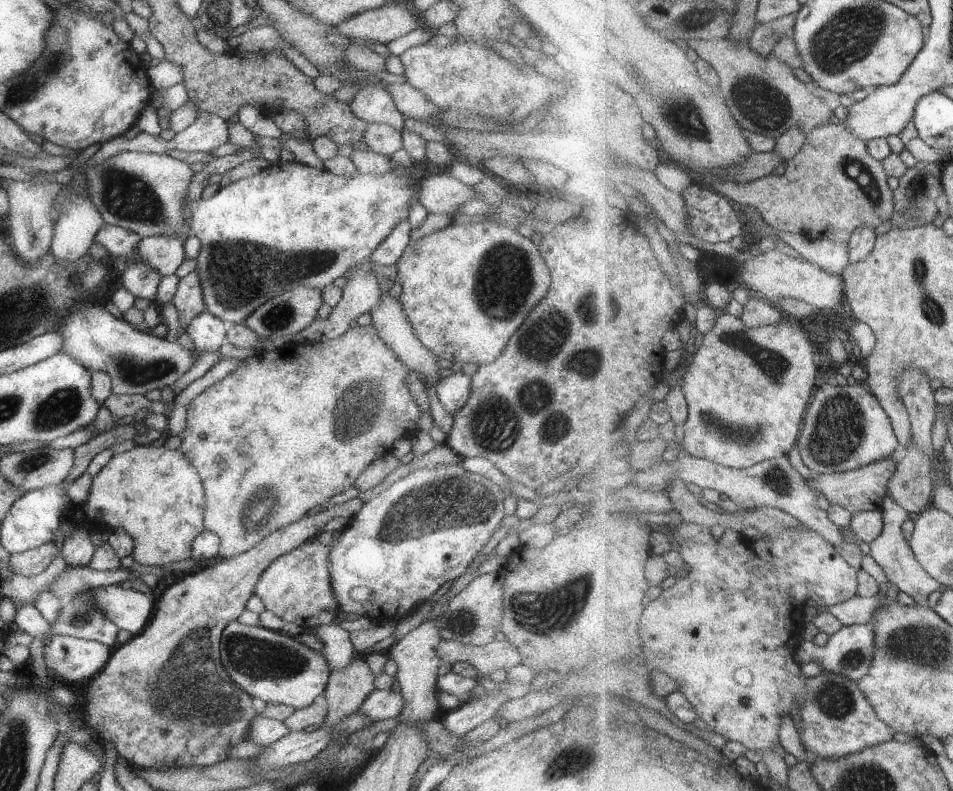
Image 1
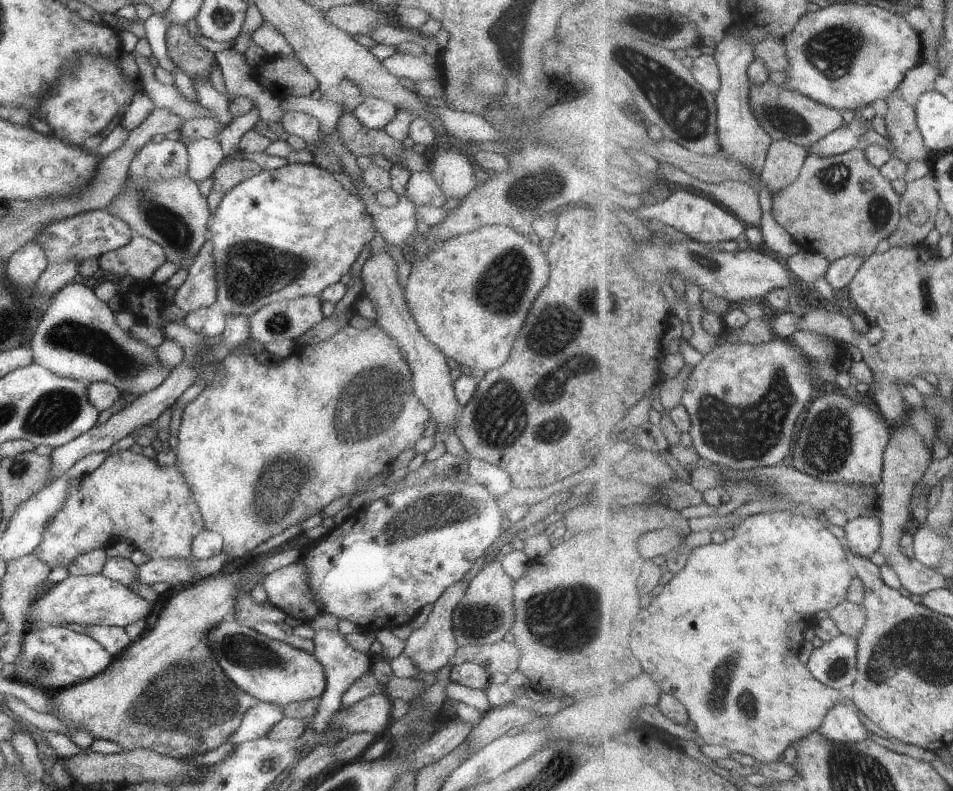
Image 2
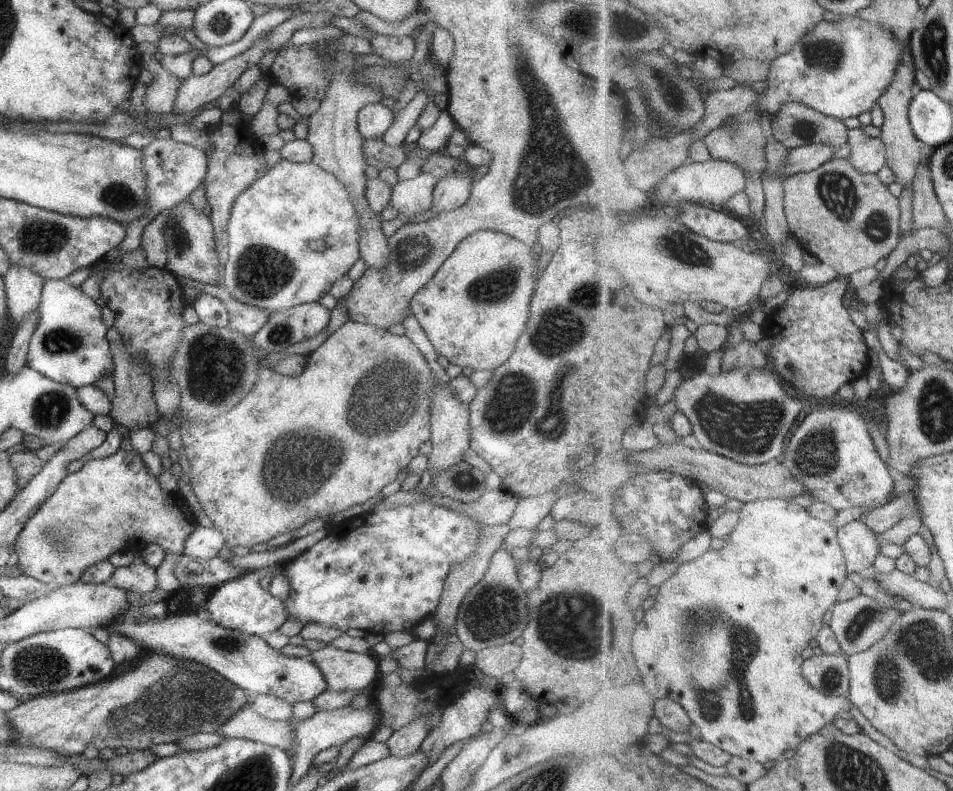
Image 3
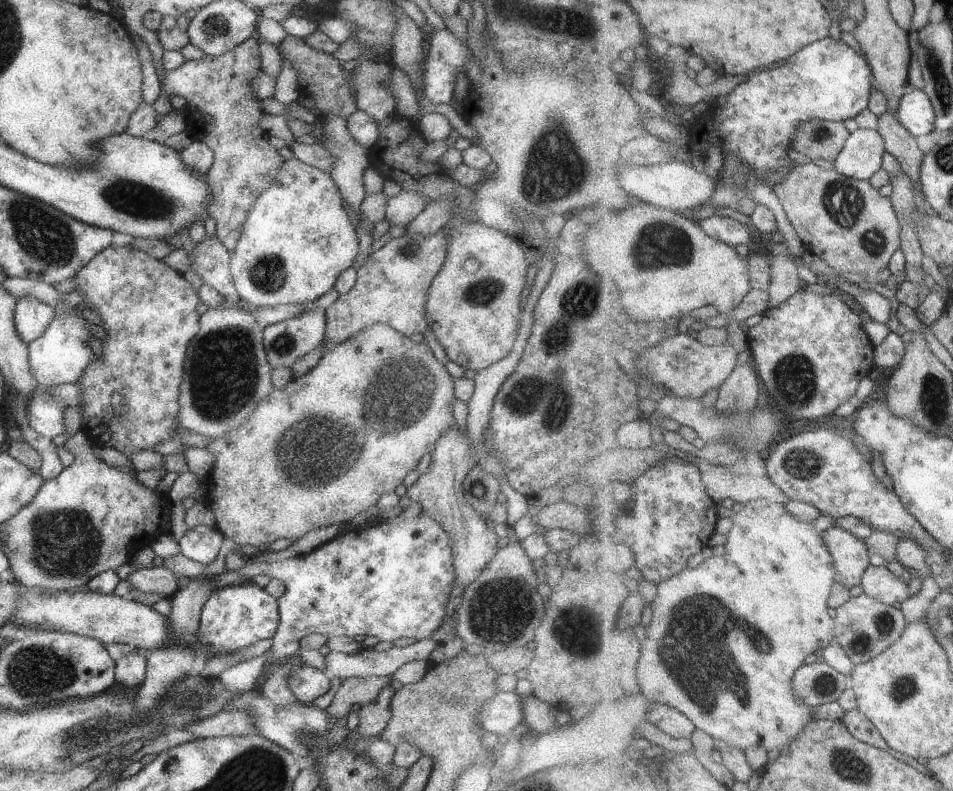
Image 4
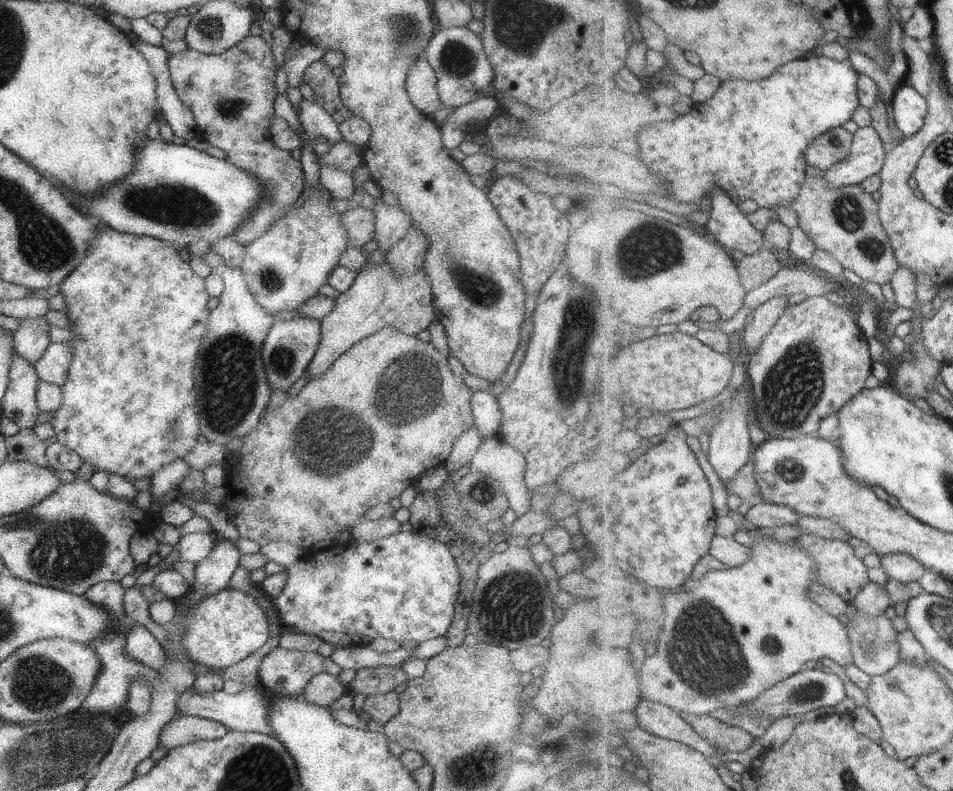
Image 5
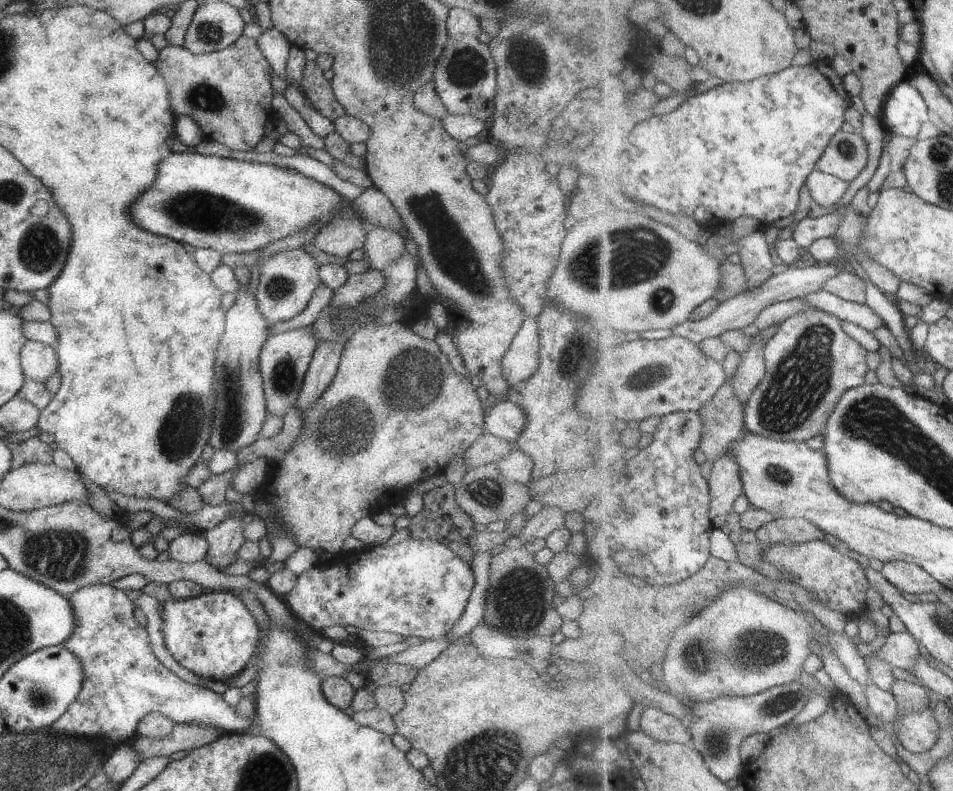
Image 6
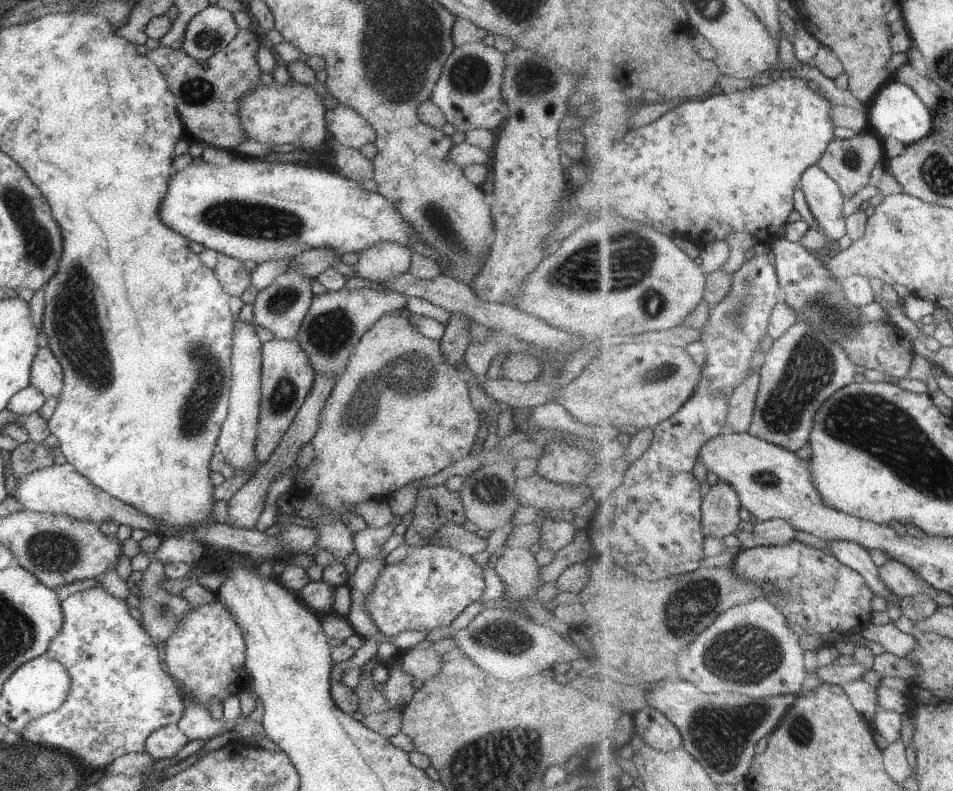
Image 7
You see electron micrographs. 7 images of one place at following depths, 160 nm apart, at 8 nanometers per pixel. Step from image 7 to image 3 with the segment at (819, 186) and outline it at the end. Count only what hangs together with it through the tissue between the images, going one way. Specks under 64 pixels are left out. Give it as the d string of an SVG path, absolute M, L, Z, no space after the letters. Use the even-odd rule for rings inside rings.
M855 128L849 130L847 144L849 146L849 155L846 159L852 162L859 172L877 174L887 164L886 146L881 138L868 136L860 128Z

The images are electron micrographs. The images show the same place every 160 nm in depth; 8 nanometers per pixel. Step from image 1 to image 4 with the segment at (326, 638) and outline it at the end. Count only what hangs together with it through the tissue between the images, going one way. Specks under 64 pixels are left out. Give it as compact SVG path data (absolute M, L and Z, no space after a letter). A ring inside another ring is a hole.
M421 639L405 647L391 647L387 651L376 651L361 646L355 652L345 654L329 651L324 656L323 672L332 679L334 676L347 677L384 677L392 675L395 669L409 661L426 661L436 642Z

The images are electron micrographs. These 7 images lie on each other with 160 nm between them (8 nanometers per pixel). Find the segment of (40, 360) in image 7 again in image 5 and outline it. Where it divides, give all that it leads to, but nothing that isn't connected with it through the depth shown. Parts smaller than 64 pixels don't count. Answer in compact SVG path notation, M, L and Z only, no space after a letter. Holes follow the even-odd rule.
M43 317L20 319L21 325L12 335L12 348L31 366L39 360L44 348L49 344L50 325Z

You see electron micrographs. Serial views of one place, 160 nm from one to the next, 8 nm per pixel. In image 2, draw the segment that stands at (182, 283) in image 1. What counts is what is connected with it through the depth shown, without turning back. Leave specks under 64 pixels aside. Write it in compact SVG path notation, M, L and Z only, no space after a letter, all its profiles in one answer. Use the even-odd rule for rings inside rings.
M206 239L195 259L186 269L187 278L175 290L172 304L189 313L215 304L215 270L211 260L211 244Z

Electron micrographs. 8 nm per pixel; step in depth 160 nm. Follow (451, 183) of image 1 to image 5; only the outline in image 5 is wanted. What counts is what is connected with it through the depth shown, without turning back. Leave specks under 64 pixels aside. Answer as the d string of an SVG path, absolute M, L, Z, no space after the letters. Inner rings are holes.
M374 198L374 235L373 239L378 244L379 250L386 253L394 244L397 244L411 228L410 218L407 213L400 210L399 205L395 208L388 206L380 198Z

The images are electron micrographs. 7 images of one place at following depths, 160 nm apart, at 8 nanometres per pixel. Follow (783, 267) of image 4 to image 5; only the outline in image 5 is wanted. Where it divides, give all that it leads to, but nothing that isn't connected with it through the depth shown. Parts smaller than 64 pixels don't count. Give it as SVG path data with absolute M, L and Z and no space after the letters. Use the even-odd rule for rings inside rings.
M785 296L772 298L754 311L753 322L742 333L749 356L761 348L765 337L783 316L787 309L787 298Z

